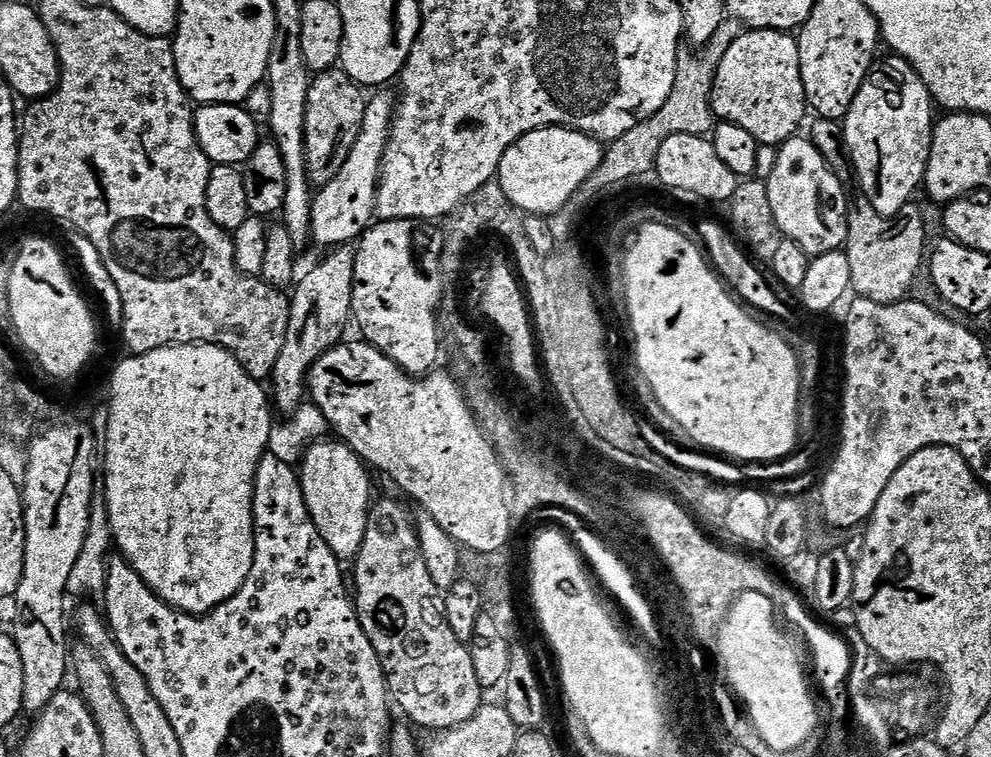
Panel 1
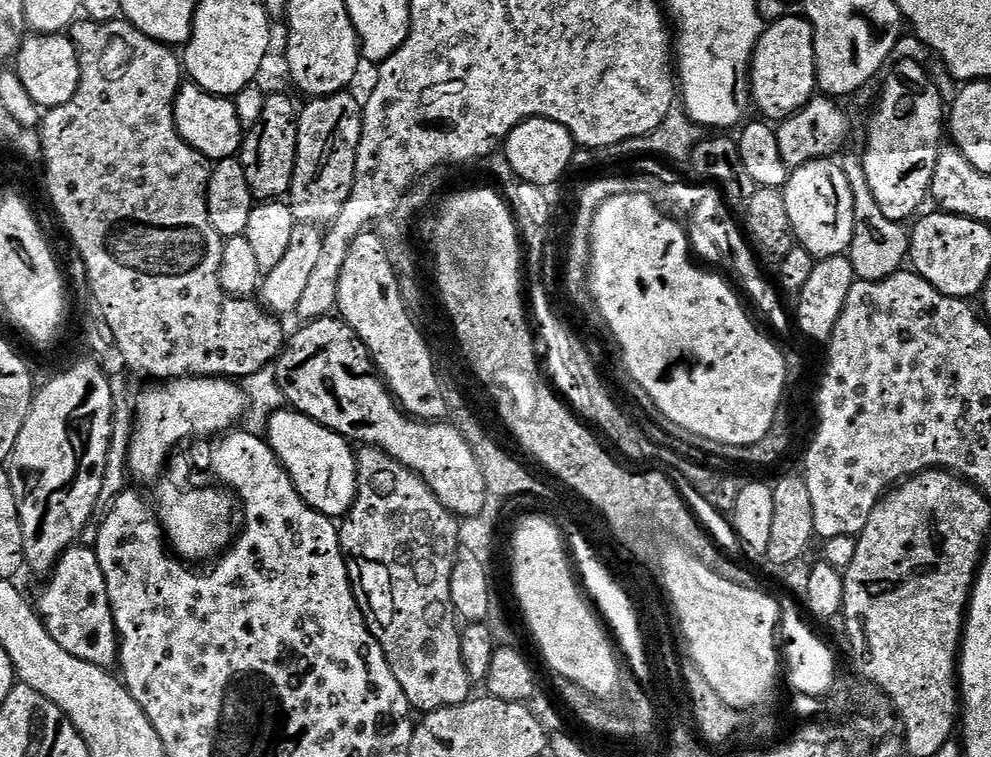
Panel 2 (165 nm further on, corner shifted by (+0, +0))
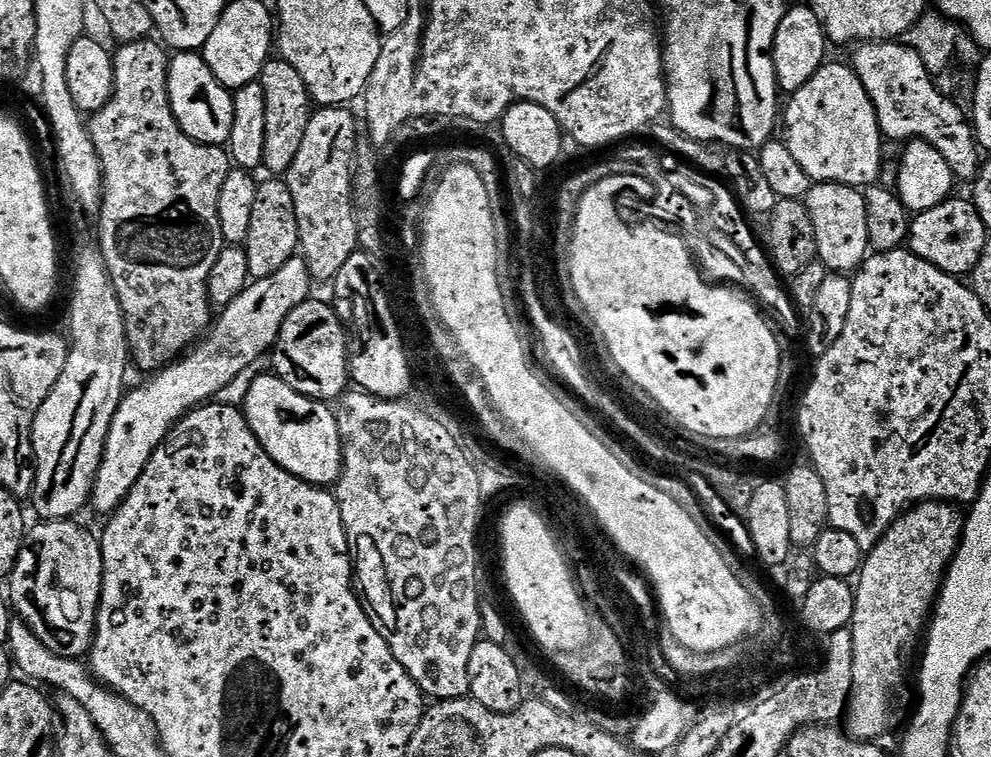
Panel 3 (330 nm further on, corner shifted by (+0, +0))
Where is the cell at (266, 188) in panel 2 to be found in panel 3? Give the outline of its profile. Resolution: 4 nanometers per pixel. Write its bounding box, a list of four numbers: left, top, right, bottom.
[260,58,310,176]

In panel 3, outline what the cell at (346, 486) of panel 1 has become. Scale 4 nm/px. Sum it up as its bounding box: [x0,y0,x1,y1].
[242,375,343,488]

